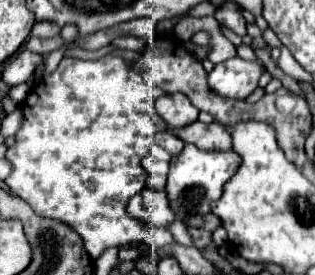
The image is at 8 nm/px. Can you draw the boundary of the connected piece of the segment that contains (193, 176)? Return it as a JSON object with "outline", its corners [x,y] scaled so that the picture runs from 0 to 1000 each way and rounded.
{"outline":[[[587,524],[581,553],[543,575],[543,611],[537,611],[537,640],[530,640],[537,749],[562,771],[562,785],[568,785],[568,771],[587,771],[587,778],[651,778],[651,771],[663,771],[670,742],[702,720],[708,669],[752,625],[759,596],[765,596],[765,567],[746,545],[695,545],[695,553],[676,545],[676,553],[663,553],[663,545],[638,545],[638,538],[613,531],[613,524]]]}

